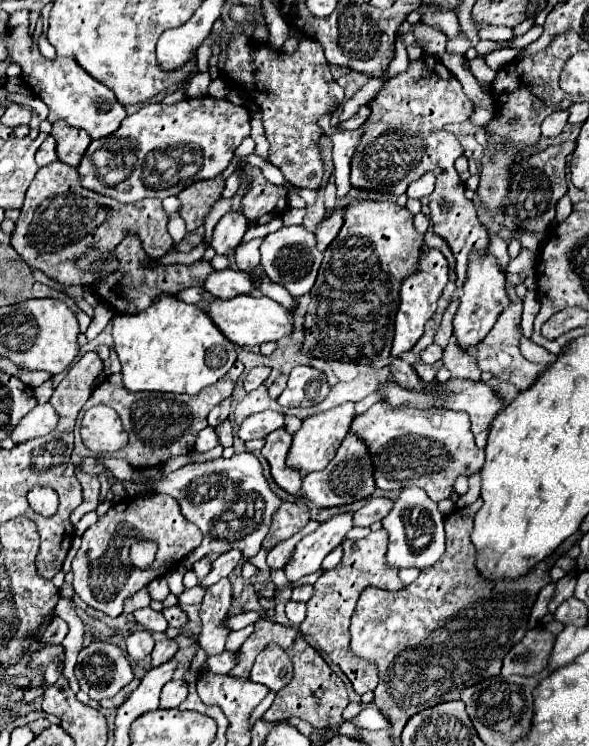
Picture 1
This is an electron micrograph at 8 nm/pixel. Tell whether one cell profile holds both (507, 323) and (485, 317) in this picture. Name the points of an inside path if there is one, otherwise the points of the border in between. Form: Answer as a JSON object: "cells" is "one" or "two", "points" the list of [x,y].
{"cells":"two","points":[[474,349],[491,332],[491,329],[494,329],[497,319],[499,318],[499,315],[509,306],[510,300]]}

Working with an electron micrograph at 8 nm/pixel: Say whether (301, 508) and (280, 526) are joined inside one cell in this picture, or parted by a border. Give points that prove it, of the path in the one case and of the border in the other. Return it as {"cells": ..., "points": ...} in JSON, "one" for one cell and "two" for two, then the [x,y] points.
{"cells":"one","points":[[290,522],[282,524]]}

